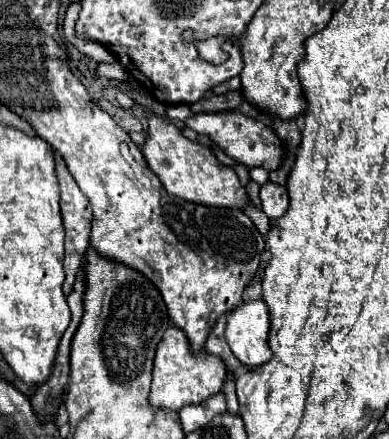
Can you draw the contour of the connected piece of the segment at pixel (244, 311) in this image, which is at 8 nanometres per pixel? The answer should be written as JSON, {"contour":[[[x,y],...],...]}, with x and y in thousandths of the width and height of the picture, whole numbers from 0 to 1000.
{"contour":[[[676,681],[661,686],[625,686],[609,695],[589,722],[584,722],[584,745],[578,745],[578,772],[599,800],[599,809],[630,831],[630,836],[661,836],[676,831],[681,822],[697,818],[697,790],[686,786],[692,772],[692,708]]]}

